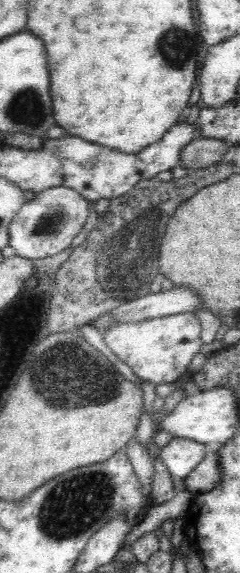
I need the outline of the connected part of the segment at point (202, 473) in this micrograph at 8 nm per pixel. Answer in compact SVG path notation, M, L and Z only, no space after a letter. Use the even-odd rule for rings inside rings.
M206 444L206 458L185 478L181 484L190 493L204 493L218 485L220 470L218 470L218 458L216 451L220 444Z

